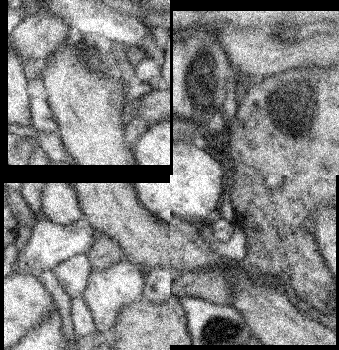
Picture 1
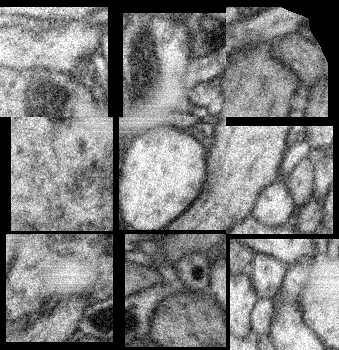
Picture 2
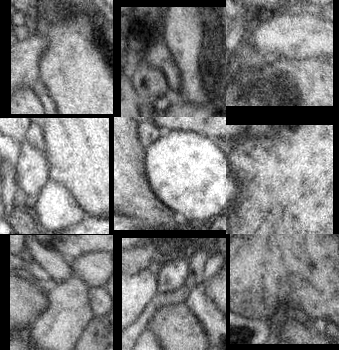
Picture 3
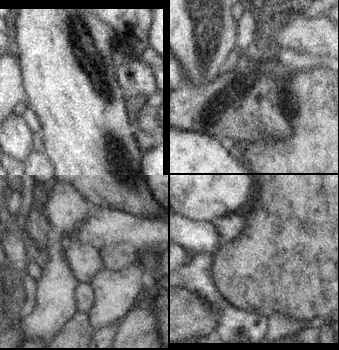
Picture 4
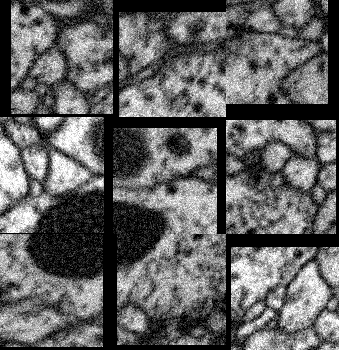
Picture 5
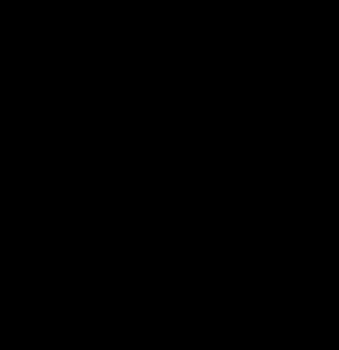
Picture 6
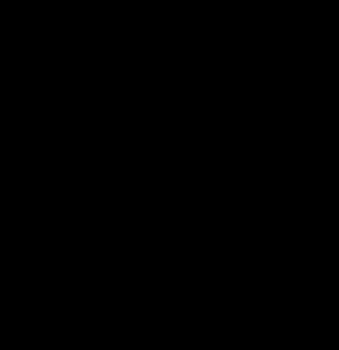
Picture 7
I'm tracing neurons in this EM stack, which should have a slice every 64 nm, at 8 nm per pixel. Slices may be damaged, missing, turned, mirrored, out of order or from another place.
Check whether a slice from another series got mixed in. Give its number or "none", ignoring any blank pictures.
5

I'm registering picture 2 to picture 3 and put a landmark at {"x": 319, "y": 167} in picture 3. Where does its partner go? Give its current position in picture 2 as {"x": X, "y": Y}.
{"x": 32, "y": 160}

